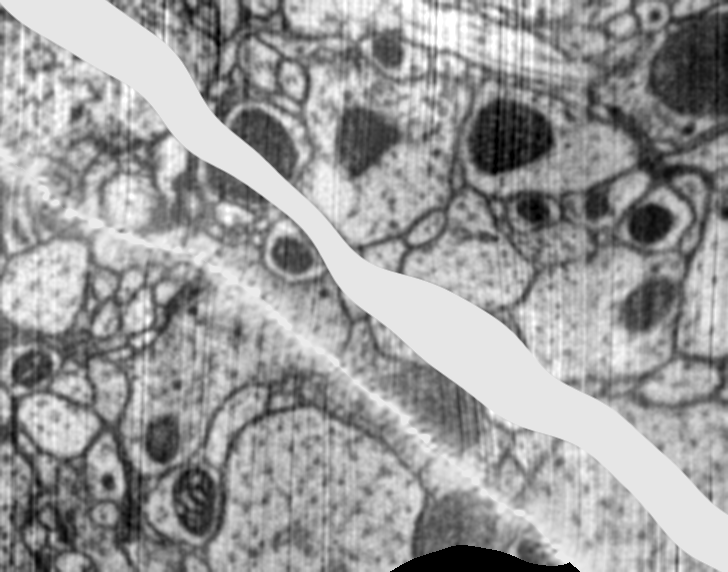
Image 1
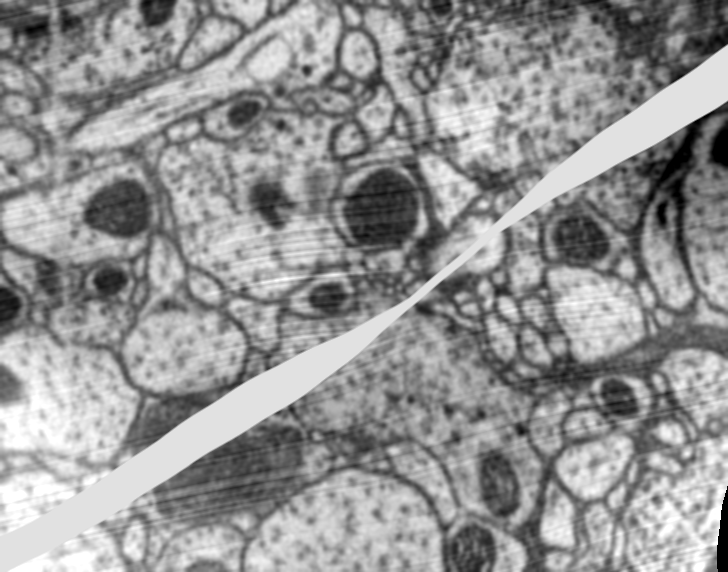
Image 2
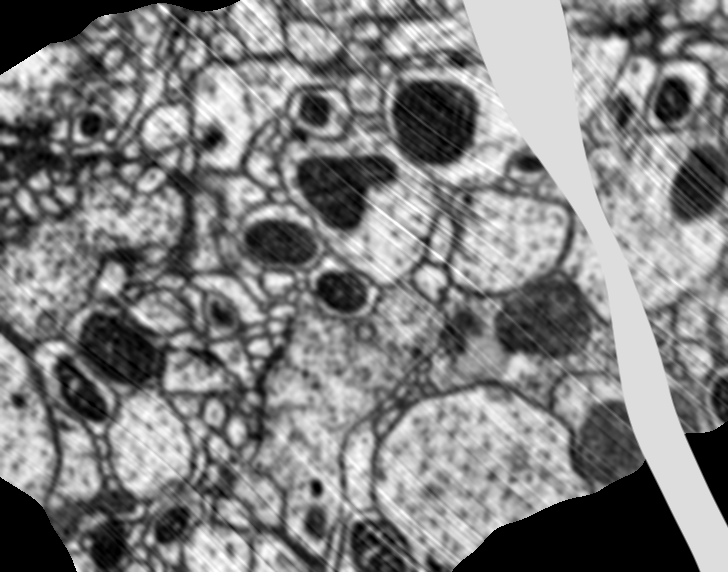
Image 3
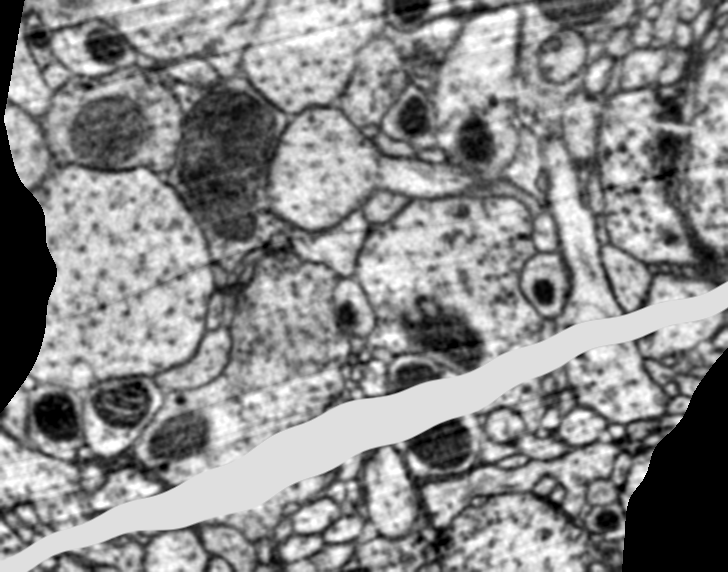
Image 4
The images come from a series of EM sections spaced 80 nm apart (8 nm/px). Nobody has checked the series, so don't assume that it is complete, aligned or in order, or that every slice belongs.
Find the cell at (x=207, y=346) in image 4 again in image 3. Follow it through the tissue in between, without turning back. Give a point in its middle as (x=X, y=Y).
(x=360, y=448)

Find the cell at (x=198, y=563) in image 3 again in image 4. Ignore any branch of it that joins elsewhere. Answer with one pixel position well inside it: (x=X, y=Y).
(x=175, y=560)

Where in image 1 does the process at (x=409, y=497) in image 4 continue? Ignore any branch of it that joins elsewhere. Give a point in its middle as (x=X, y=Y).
(x=131, y=199)

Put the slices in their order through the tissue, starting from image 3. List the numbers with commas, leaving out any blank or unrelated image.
3, 1, 2, 4

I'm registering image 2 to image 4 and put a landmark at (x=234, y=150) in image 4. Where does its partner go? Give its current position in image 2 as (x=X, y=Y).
(x=209, y=472)

